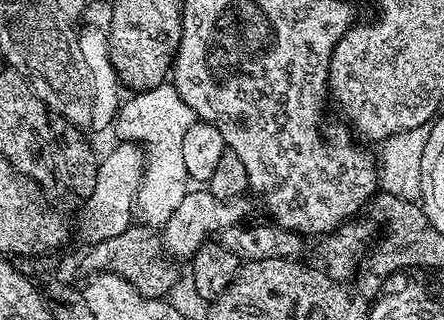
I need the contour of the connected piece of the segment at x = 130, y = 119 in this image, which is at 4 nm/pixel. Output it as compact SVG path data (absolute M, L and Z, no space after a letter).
M172 84L142 90L129 97L122 101L117 111L115 134L117 130L116 137L120 141L135 142L145 152L145 169L141 175L135 210L144 225L164 228L187 192L181 141L183 132L187 132L195 115Z

